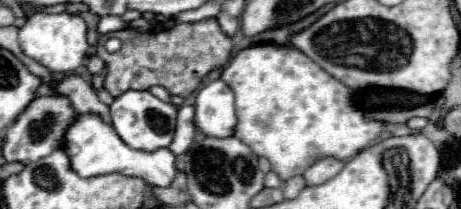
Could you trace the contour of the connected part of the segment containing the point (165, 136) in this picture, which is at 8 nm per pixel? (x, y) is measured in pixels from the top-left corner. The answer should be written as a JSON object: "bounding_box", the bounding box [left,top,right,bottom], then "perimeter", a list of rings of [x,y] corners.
{"bounding_box":[110,91,176,151],"perimeter":[[[126,91],[124,95],[116,97],[110,105],[112,111],[112,125],[120,139],[130,145],[132,149],[140,151],[156,151],[160,147],[168,147],[174,137],[176,125],[176,107],[172,103],[164,103],[148,91]]]}

